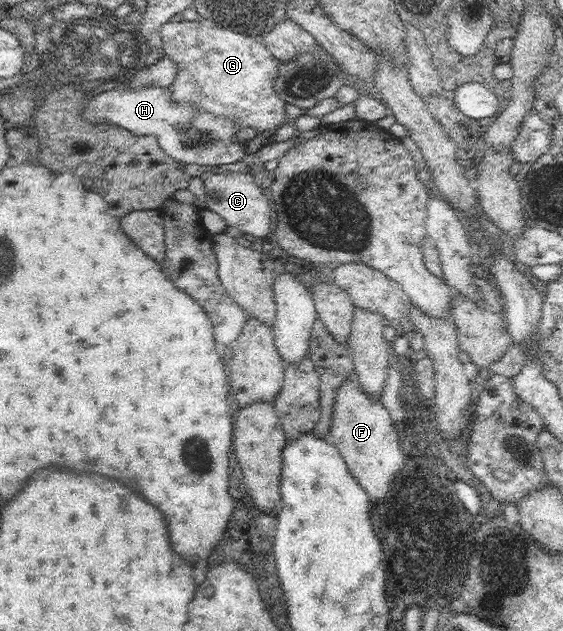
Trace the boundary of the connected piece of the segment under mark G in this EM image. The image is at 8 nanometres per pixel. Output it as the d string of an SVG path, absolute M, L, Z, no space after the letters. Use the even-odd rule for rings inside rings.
M203 18L195 22L185 20L167 22L161 27L160 34L164 55L175 61L178 68L175 82L169 87L173 95L172 100L188 101L192 106L198 106L215 116L232 118L241 129L252 126L258 135L270 130L273 136L284 124L286 102L273 90L273 85L279 75L280 61L271 54L259 38Z

